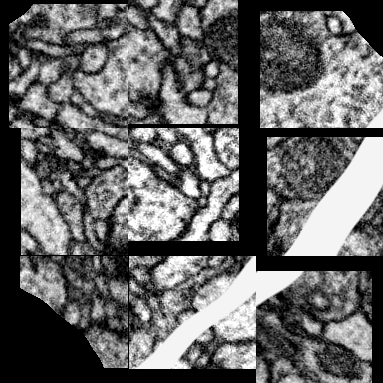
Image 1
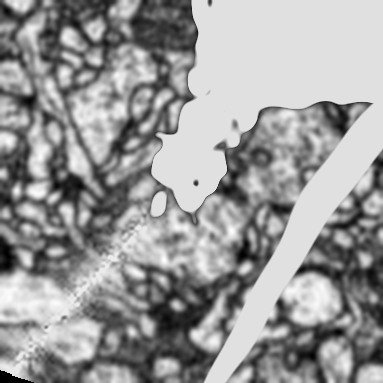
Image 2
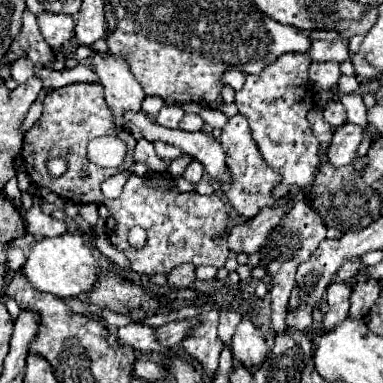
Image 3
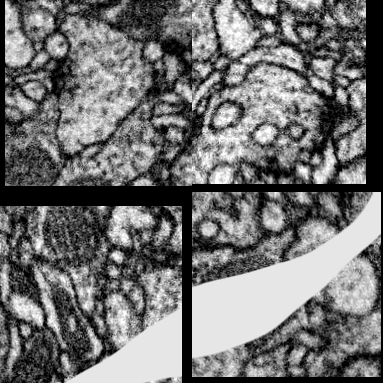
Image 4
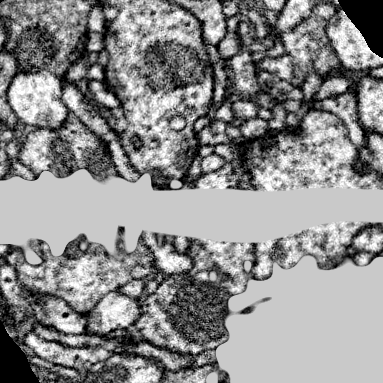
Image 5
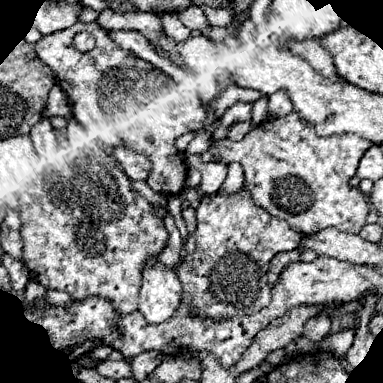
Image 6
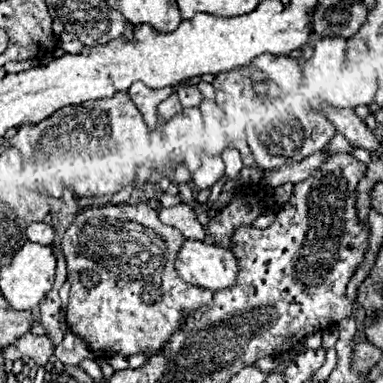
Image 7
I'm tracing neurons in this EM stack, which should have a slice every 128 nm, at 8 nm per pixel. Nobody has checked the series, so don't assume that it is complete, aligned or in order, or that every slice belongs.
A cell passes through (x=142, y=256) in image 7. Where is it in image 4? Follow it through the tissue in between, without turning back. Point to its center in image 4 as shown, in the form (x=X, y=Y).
(x=175, y=298)

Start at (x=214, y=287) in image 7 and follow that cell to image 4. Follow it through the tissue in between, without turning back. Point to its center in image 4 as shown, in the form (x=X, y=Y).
(x=123, y=331)

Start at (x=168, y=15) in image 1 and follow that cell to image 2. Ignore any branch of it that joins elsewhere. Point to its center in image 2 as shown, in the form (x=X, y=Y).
(x=95, y=29)

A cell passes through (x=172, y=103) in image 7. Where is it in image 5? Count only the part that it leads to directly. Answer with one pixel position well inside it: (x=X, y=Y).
(x=242, y=110)

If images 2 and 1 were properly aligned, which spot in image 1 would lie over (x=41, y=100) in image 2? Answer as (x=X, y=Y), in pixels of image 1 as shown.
(x=104, y=15)

